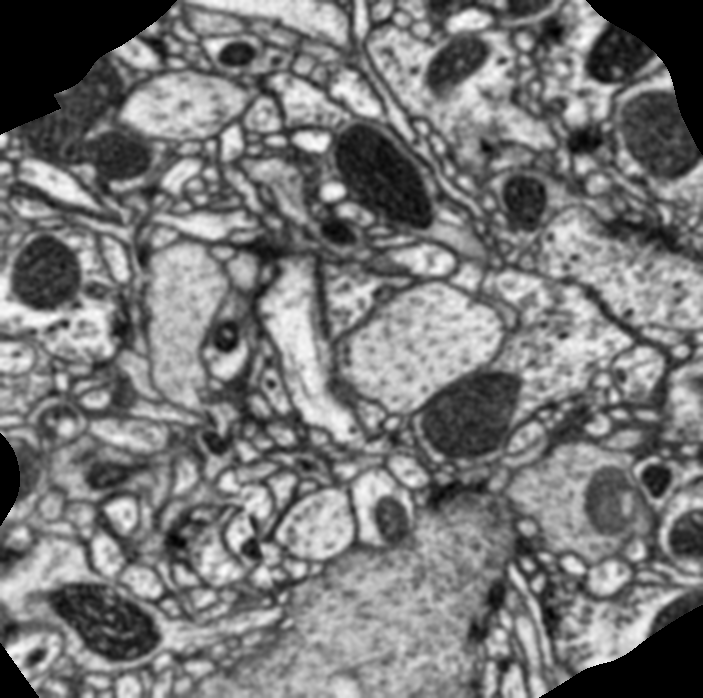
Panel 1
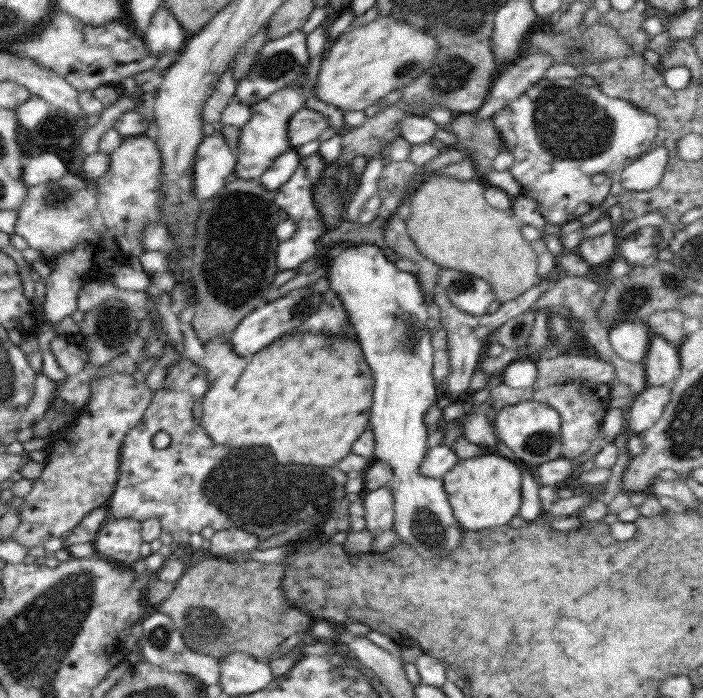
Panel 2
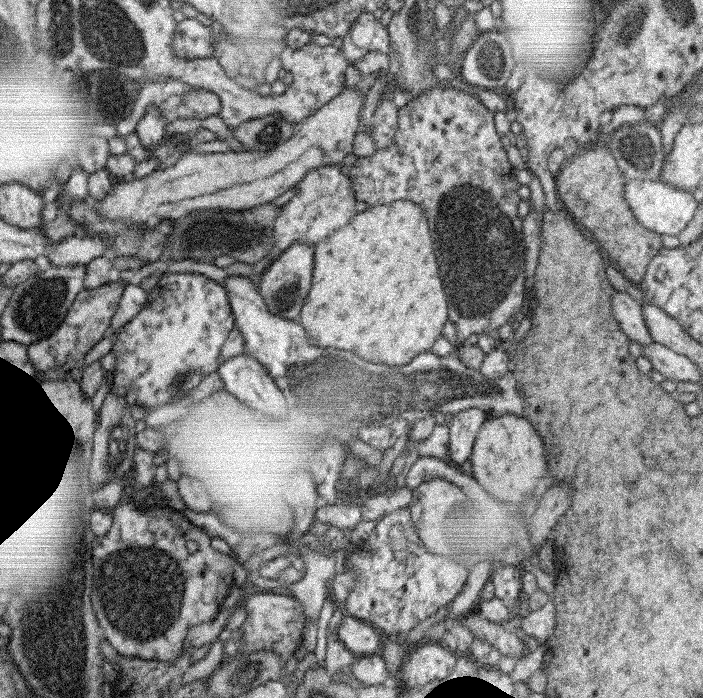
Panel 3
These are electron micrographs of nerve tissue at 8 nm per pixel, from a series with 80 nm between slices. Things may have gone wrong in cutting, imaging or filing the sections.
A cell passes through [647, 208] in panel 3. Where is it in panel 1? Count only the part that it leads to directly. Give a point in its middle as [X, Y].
[605, 580]

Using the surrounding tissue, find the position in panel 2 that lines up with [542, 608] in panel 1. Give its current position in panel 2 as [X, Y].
[353, 669]

